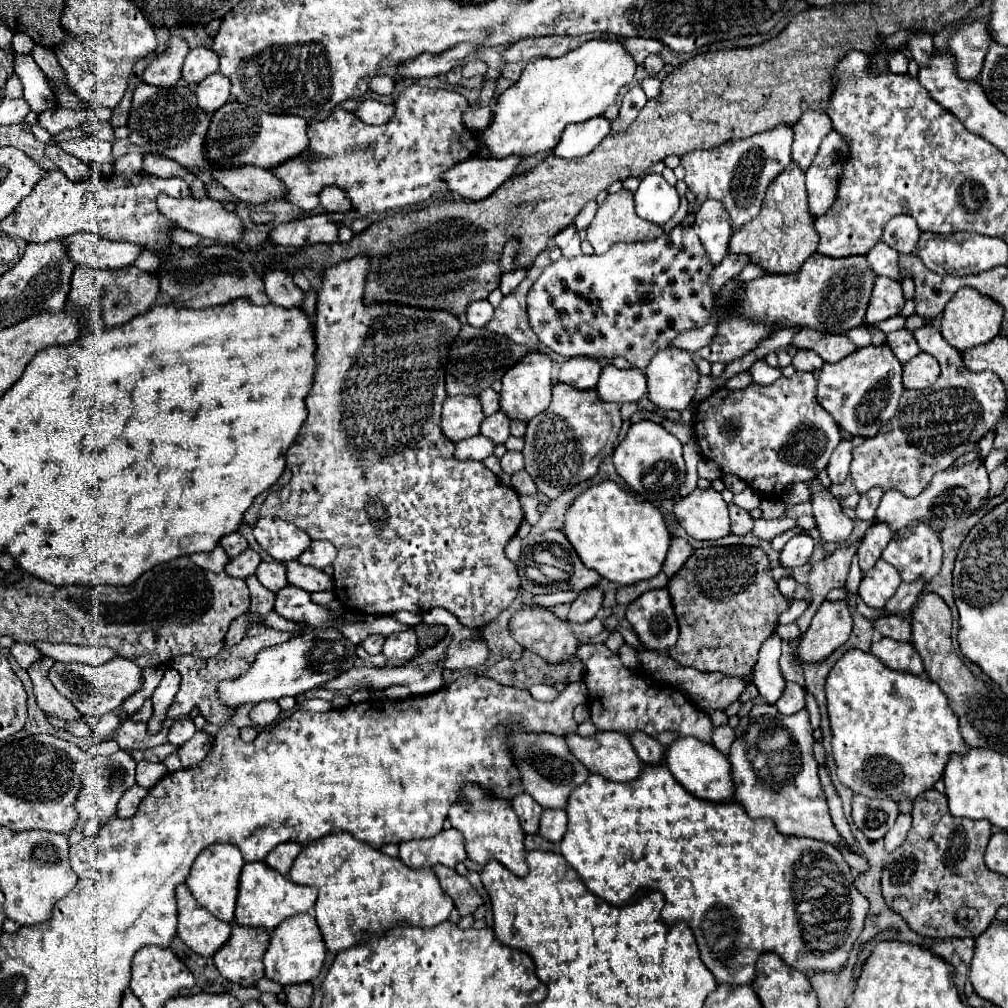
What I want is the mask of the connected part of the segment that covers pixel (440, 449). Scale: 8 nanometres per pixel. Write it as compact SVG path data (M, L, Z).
M354 257L352 261L342 261L342 265L334 265L322 277L322 289L318 293L316 307L316 373L312 389L306 397L308 419L304 421L300 435L294 445L286 453L286 467L292 471L292 479L280 491L272 491L260 507L260 517L276 517L294 523L302 531L306 531L312 539L326 539L338 549L338 557L334 561L334 587L338 601L352 611L364 615L392 615L396 611L410 613L426 613L434 607L444 607L454 613L464 627L476 629L484 627L492 619L496 619L518 595L520 577L516 563L512 563L504 555L506 543L516 535L524 513L518 503L518 493L512 487L500 483L500 479L486 469L480 461L456 461L452 457L454 443L450 443L440 433L440 405L446 399L444 393L444 361L448 361L448 345L452 345L452 337L460 331L460 321L448 311L424 311L410 309L402 305L364 305L364 281L368 273L368 259Z

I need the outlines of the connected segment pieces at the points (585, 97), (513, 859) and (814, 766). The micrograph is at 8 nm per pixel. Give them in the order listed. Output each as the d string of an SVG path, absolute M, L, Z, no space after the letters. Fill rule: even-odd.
M588 41L562 57L540 57L528 63L520 79L496 99L494 117L480 133L488 147L488 159L552 151L566 125L600 117L614 103L618 91L632 81L634 71L636 63L622 41Z
M466 785L464 787L464 797L470 809L464 809L464 801L458 801L450 809L450 825L458 829L464 835L464 845L468 859L480 865L486 865L490 859L502 863L506 869L510 869L516 877L526 877L528 875L528 865L524 861L524 831L520 827L520 821L512 809L512 805L504 799L494 799L488 793L484 793L476 785Z
M774 705L752 707L752 711L740 719L736 741L728 753L736 783L734 797L752 819L774 819L778 831L784 835L812 837L834 847L846 845L830 819L826 795L818 777L818 763L812 751L812 731L806 709L786 717Z

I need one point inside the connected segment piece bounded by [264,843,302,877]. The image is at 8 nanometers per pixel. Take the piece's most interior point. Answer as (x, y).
(281, 858)

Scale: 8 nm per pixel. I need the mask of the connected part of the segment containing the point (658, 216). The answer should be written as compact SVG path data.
M644 175L634 193L636 215L648 223L664 225L680 205L678 193L664 181L662 175Z

